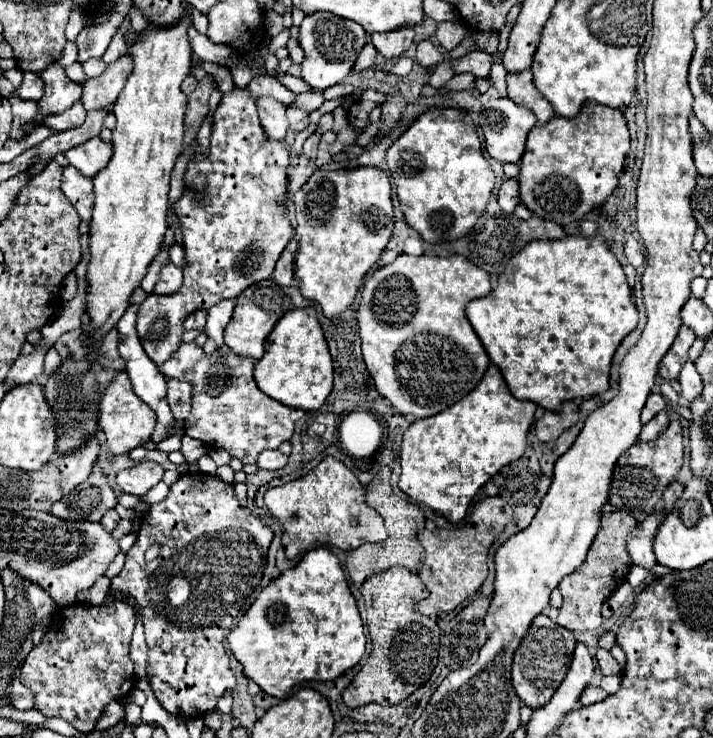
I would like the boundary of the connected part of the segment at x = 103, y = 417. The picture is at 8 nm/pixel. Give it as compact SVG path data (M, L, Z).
M121 371L107 387L101 403L99 403L99 429L105 433L105 443L113 455L129 453L135 447L145 445L151 441L151 435L155 431L155 413L153 409L143 403L131 389L131 381L125 371Z

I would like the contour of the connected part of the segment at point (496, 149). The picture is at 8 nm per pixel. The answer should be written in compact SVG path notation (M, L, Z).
M509 99L487 101L479 113L479 125L485 135L485 149L487 149L489 157L493 157L501 163L519 163L525 153L527 135L529 135L531 127L535 127L535 123L537 123L537 117L529 109L515 105Z

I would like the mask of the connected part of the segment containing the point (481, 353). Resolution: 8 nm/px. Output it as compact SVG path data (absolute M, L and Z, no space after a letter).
M399 255L391 265L379 267L365 281L361 305L357 309L363 359L379 395L389 399L397 413L413 415L417 419L431 417L457 403L479 385L485 369L489 367L489 355L485 353L481 339L465 315L465 305L471 299L485 297L489 293L489 273L473 265L463 255Z

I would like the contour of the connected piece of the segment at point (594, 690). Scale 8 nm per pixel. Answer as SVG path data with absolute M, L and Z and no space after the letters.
M587 687L585 689L585 693L581 695L581 705L593 705L593 703L599 703L599 701L603 701L603 699L607 699L609 695L607 695L607 691L603 691L601 687Z

